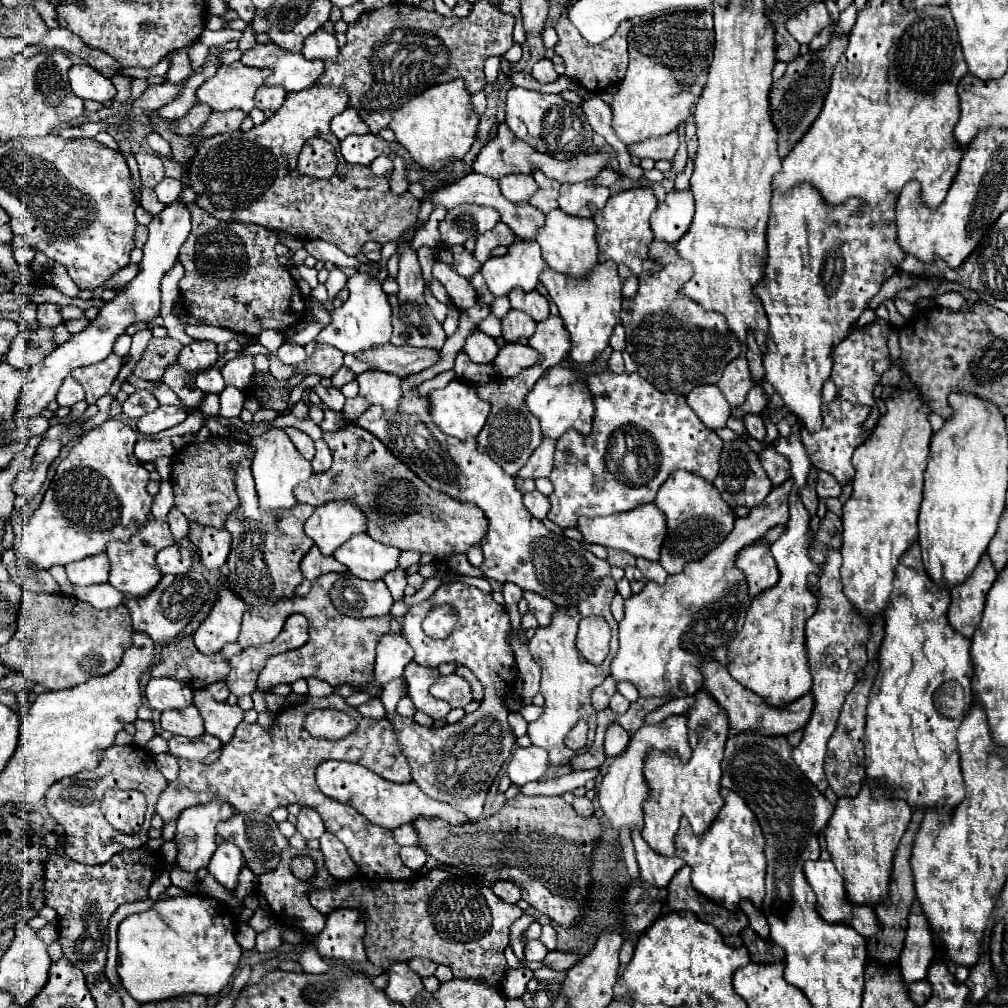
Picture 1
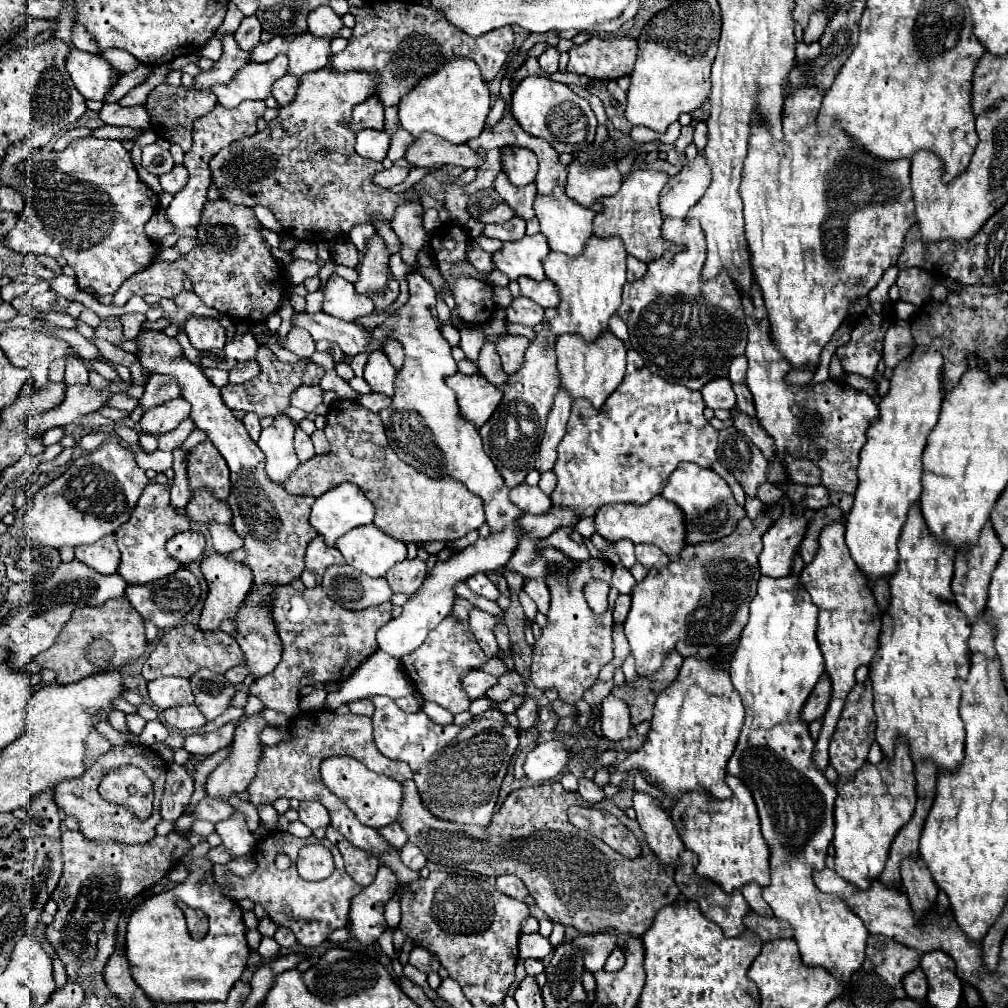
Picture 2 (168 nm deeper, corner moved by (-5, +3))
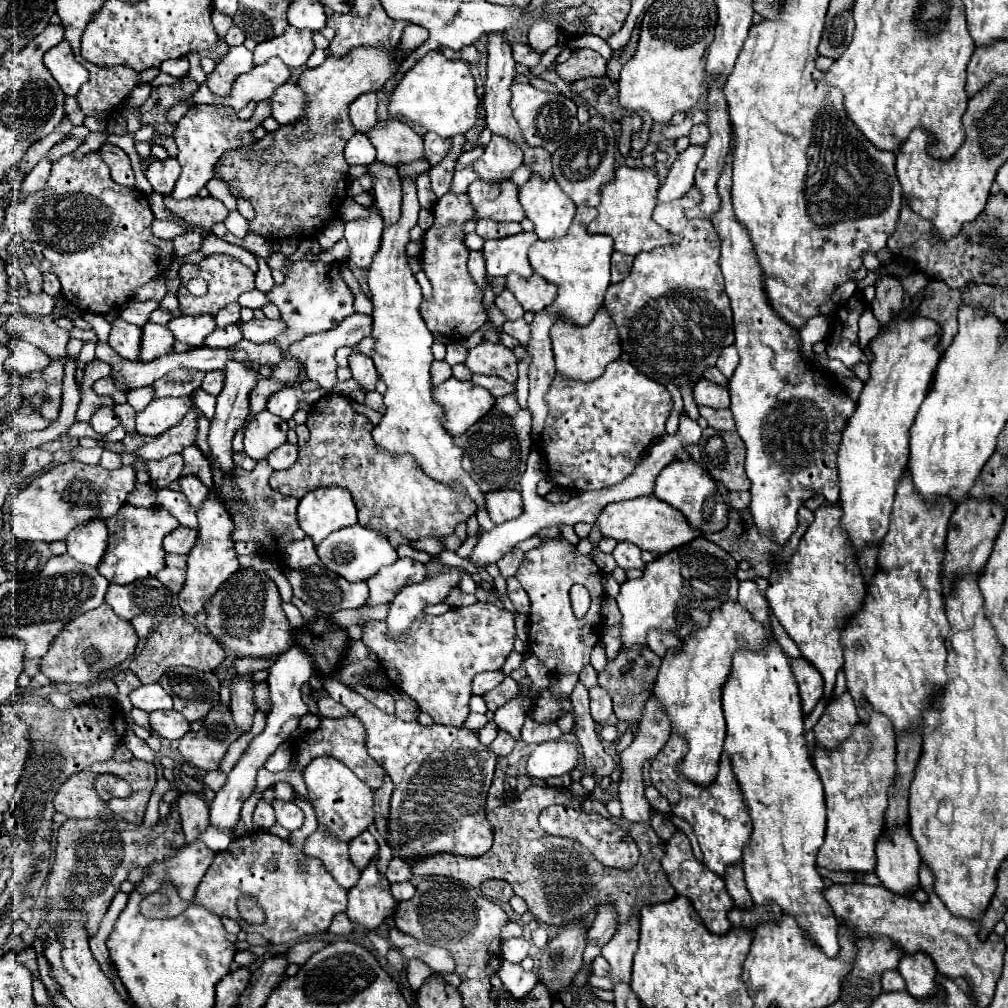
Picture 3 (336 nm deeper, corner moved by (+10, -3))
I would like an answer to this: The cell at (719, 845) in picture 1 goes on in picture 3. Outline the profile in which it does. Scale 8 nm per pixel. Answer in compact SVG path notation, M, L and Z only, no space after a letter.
M670 737L664 749L652 759L652 785L668 799L668 803L672 805L672 815L682 817L692 825L702 849L702 863L716 875L724 877L728 867L742 863L742 851L752 835L752 823L748 811L744 809L740 787L736 785L736 777L732 777L728 757L722 757L718 777L708 789L692 785L692 781L676 773L676 761L680 761L680 753L684 753L684 741Z

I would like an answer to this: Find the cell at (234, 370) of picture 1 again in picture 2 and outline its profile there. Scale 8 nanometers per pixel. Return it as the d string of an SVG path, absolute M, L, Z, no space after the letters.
M235 333L231 339L227 339L225 343L225 355L227 355L227 363L221 363L219 367L223 369L233 369L233 365L237 361L245 361L245 359L255 359L259 345L255 341L255 337L251 333Z

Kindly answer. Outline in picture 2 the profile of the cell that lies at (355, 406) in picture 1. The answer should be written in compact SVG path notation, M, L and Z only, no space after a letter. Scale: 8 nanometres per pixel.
M369 393L369 395L361 395L357 399L363 407L367 407L373 413L379 413L381 409L387 409L391 405L391 399L387 395L379 395L379 393Z

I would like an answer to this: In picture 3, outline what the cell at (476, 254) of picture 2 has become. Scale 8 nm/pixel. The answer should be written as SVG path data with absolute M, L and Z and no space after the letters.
M470 251L470 255L468 255L468 271L470 271L474 283L476 283L480 289L484 289L484 287L486 287L488 273L486 273L482 251Z

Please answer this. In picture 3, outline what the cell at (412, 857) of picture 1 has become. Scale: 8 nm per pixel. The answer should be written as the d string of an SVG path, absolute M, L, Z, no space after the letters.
M392 857L390 865L388 865L388 871L386 871L386 879L390 883L400 883L400 881L408 881L412 879L412 871L408 867L408 863L400 857Z

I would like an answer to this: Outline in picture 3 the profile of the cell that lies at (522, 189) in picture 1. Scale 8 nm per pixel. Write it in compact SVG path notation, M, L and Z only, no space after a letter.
M492 137L484 147L484 155L474 161L474 171L490 183L502 183L512 177L512 173L522 165L522 153L510 141L502 137Z

